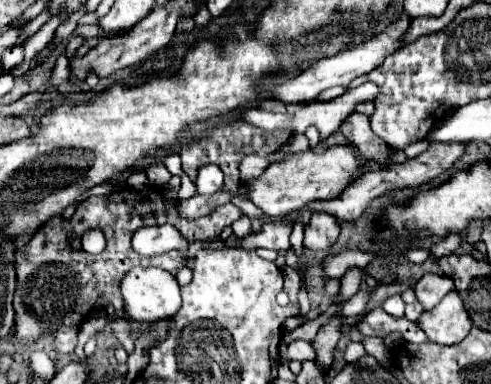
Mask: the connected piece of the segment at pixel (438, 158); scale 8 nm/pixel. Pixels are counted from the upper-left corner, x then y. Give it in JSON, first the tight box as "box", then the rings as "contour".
{"box":[288,145,466,225],"contour":[[[430,145],[430,149],[426,149],[422,155],[418,155],[416,159],[408,159],[402,165],[390,165],[390,167],[382,167],[382,169],[374,169],[374,171],[366,171],[358,175],[358,181],[352,181],[348,185],[348,189],[342,191],[342,197],[334,197],[334,201],[314,201],[314,205],[308,205],[306,209],[288,213],[288,221],[296,223],[302,221],[302,225],[308,225],[308,219],[312,217],[312,213],[320,211],[320,213],[328,213],[334,215],[340,221],[356,221],[370,205],[372,199],[382,197],[386,191],[396,191],[396,189],[414,189],[420,187],[424,183],[428,183],[430,179],[438,177],[440,173],[448,171],[466,151],[466,145]]]}

